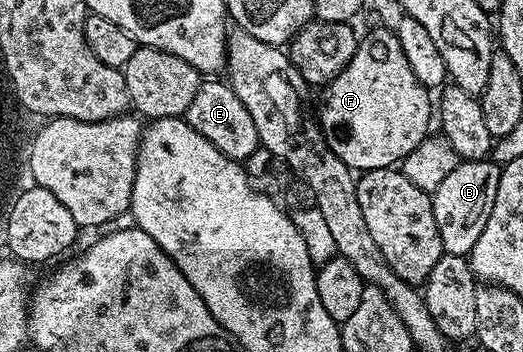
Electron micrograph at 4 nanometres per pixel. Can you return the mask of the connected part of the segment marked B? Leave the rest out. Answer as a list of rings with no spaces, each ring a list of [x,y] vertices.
[[[487,157],[459,161],[456,169],[432,192],[432,213],[436,213],[436,229],[440,229],[443,252],[469,256],[480,233],[484,233],[484,225],[488,225],[488,217],[492,217],[492,205],[496,205],[496,188],[502,172],[502,167],[492,160]]]

